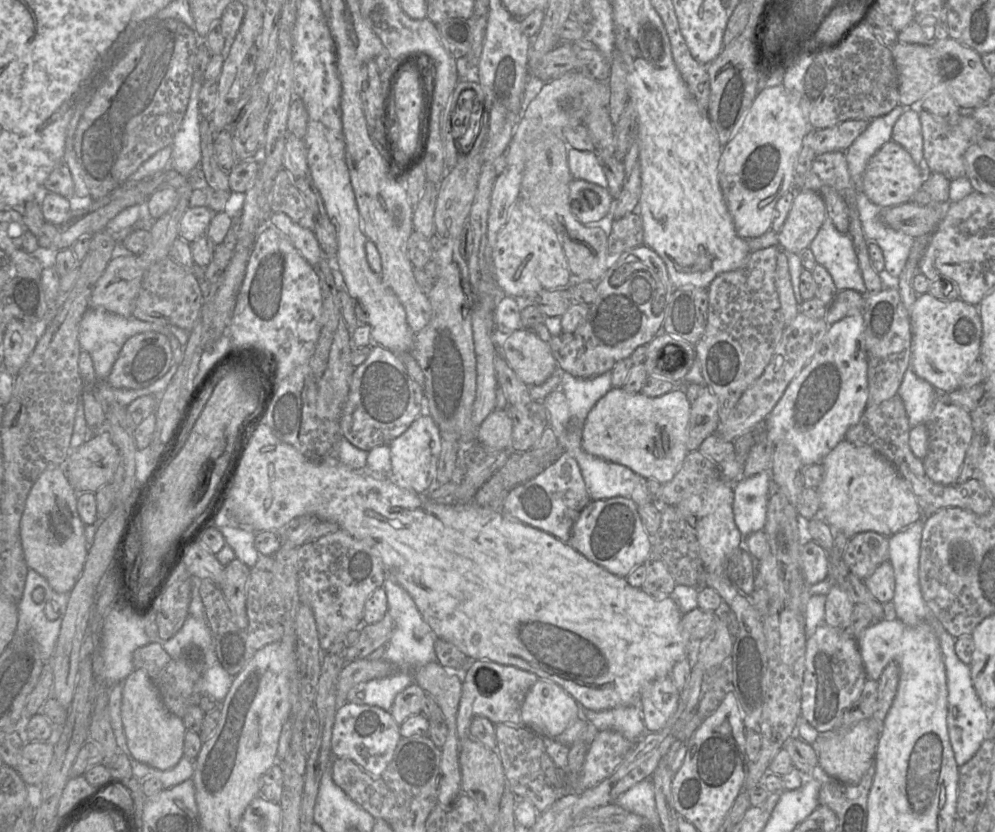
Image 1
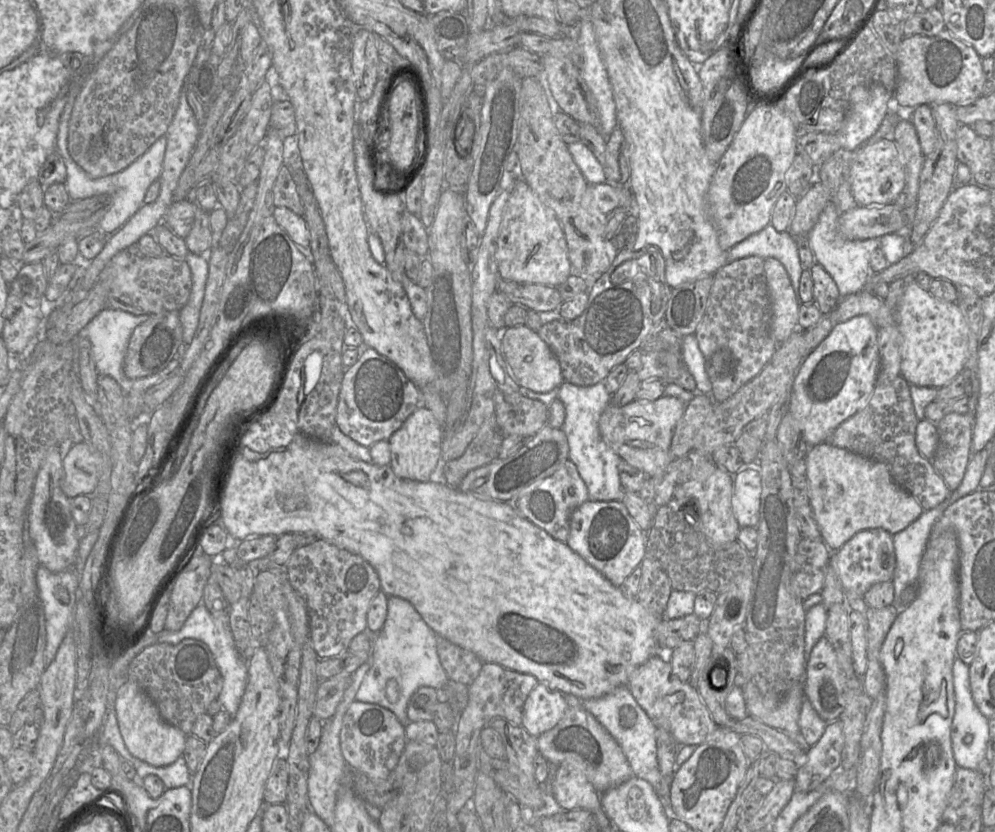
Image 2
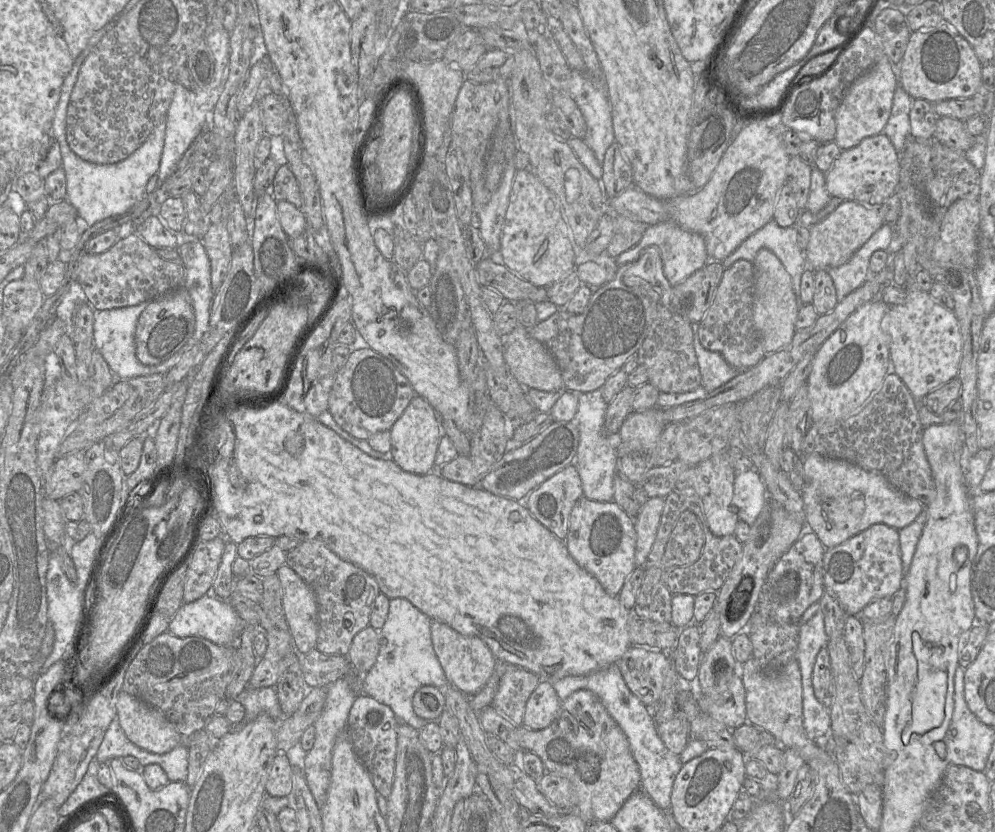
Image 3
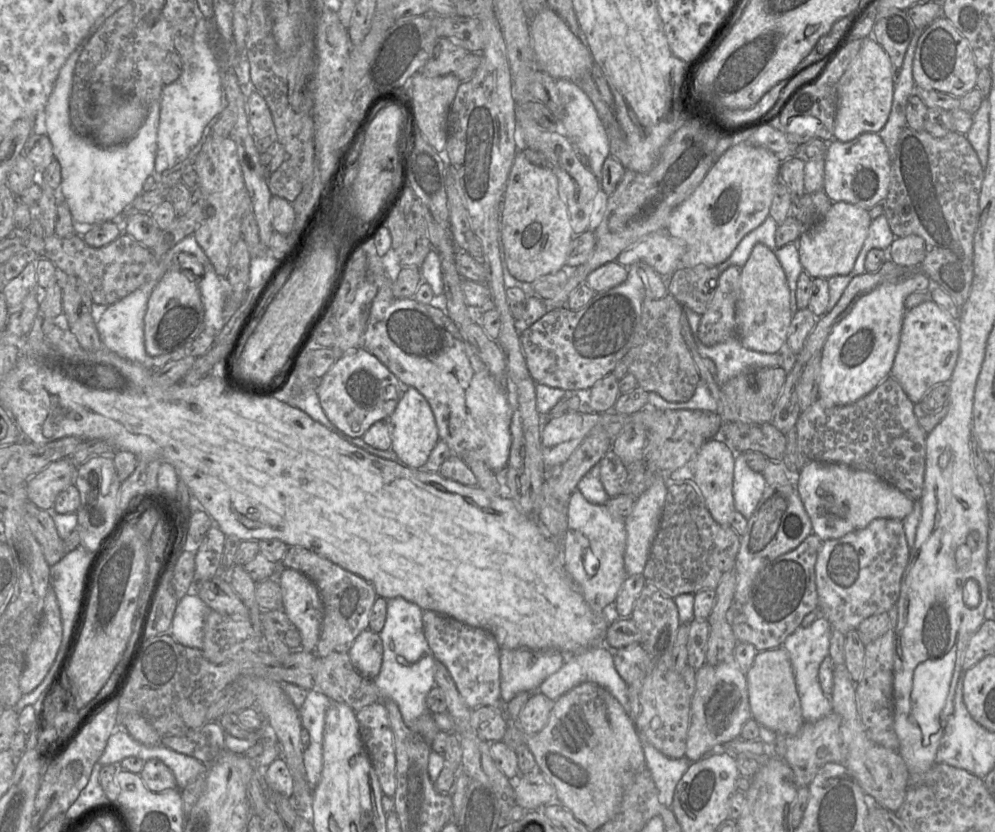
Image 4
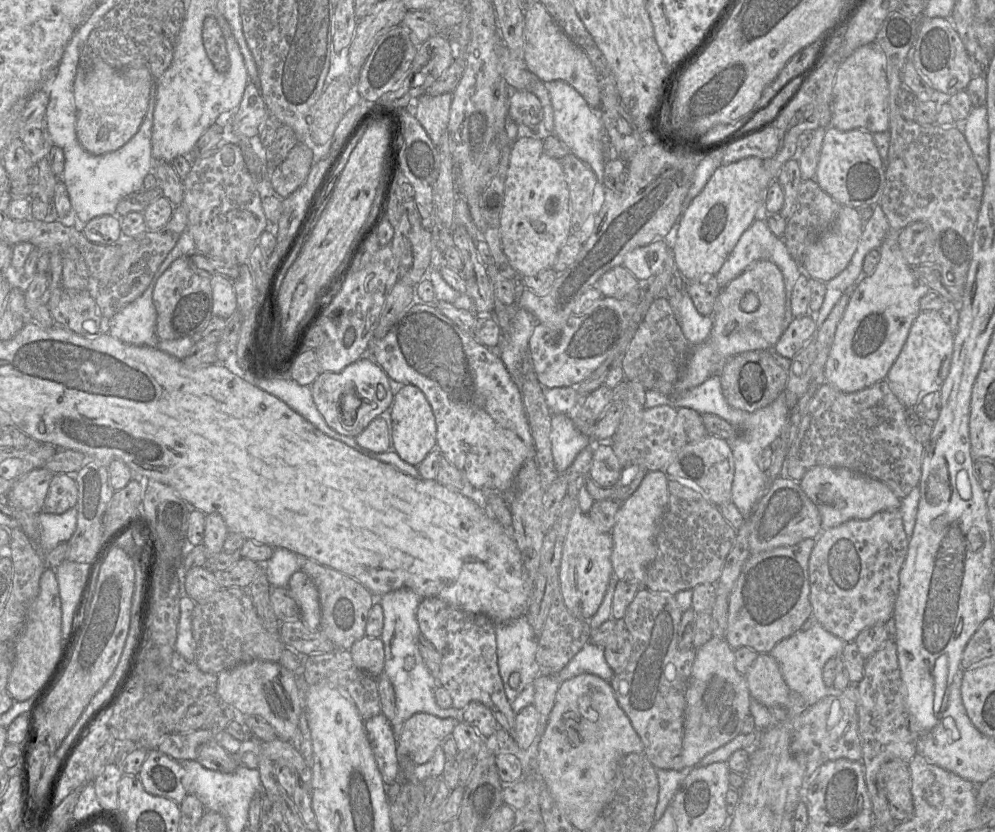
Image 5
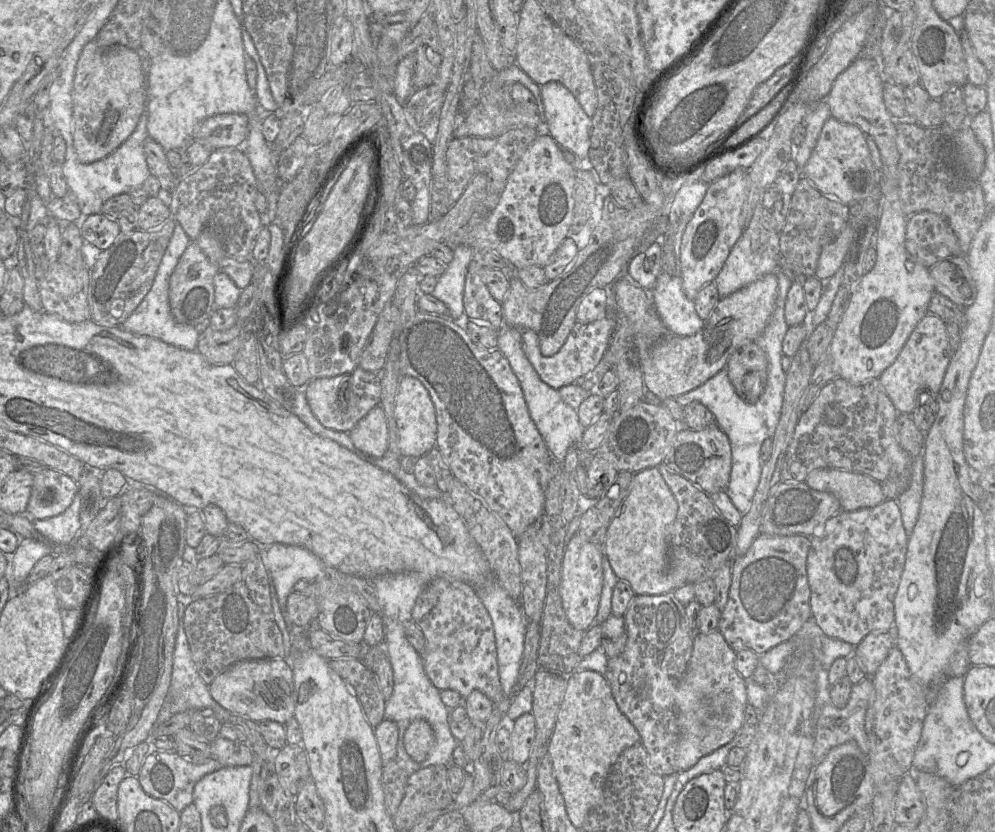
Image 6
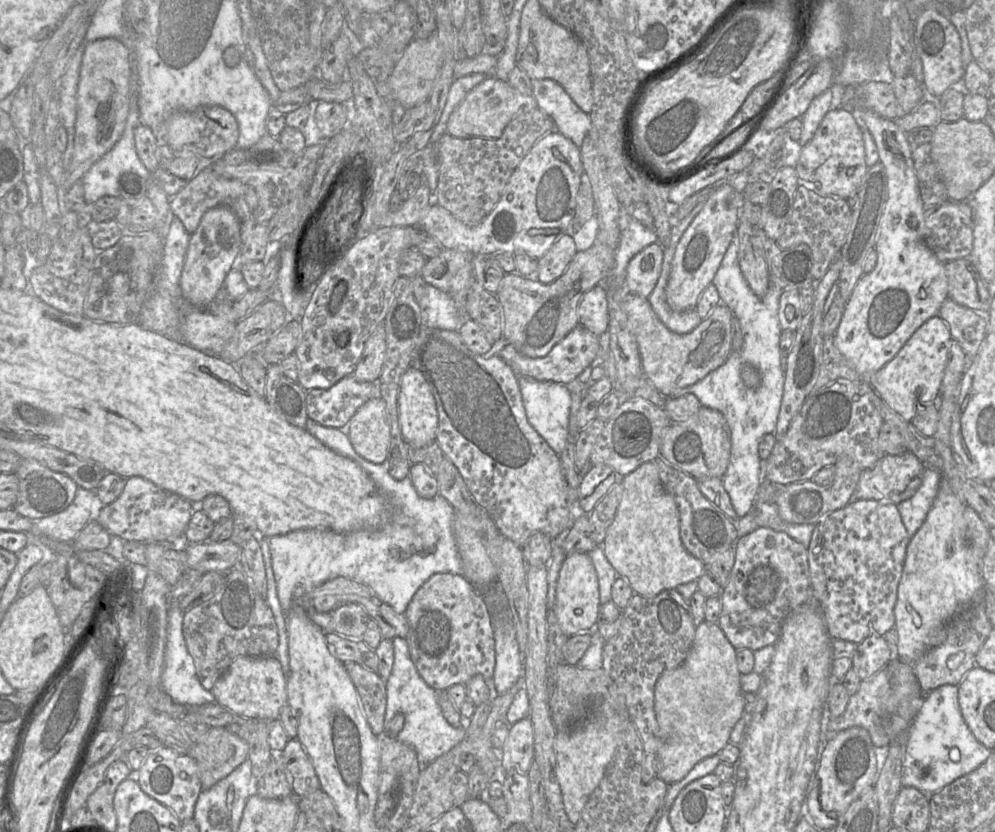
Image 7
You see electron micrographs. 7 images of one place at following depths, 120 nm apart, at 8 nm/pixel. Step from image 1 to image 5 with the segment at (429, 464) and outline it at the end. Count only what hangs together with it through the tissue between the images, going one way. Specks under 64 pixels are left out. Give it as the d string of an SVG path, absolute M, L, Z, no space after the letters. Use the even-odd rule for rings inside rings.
M403 384L390 406L391 449L397 452L405 462L418 466L437 446L436 421L425 394L413 384Z

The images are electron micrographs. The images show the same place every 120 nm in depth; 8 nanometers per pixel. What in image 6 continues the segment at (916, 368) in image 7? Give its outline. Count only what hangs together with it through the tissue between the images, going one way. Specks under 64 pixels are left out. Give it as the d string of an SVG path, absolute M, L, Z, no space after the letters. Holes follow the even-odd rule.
M928 312L916 325L894 363L878 378L899 414L911 414L922 392L936 393L937 398L952 355L946 323Z

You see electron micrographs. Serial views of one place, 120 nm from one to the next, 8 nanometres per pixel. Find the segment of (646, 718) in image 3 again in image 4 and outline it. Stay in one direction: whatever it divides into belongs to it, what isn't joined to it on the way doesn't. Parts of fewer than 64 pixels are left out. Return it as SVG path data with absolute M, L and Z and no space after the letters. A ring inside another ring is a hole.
M599 645L583 652L566 656L568 657L565 659L565 663L561 669L545 679L539 686L541 693L553 701L556 701L560 696L573 689L575 686L584 682L592 682L609 691L630 716L628 684L615 668L613 651L611 651L611 649L606 645ZM640 734L646 767L650 770L661 804L671 808L677 783L692 763L687 757L673 759L658 751Z

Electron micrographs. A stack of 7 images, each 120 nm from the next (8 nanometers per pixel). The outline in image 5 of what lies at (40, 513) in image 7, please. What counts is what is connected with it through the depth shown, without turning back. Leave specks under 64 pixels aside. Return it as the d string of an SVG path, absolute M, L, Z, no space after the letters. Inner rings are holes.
M55 473L42 512L62 514L76 506L77 499L78 486L75 477L67 473Z

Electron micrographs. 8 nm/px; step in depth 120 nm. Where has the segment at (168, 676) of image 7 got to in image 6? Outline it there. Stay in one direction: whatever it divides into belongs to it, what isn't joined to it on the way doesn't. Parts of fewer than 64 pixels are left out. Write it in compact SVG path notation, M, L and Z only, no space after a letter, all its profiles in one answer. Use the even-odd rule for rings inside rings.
M178 586L175 588L175 593L178 601L178 629L175 641L175 648L173 653L173 667L171 675L171 683L163 702L161 710L157 718L157 724L167 721L174 714L186 710L201 710L211 709L214 715L220 720L221 723L228 723L229 714L231 711L223 708L211 696L209 692L209 685L206 685L198 674L195 664L192 660L190 646L184 630L184 613L186 606L191 603L190 596L180 594Z

